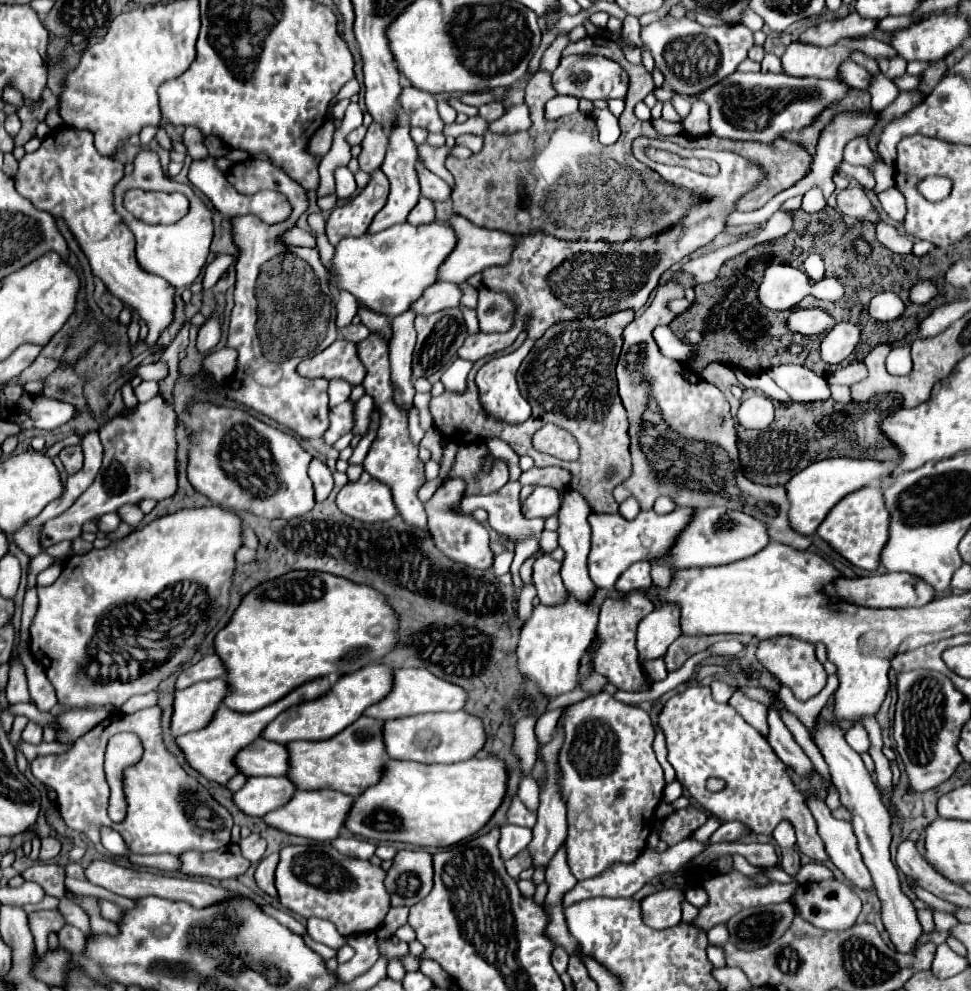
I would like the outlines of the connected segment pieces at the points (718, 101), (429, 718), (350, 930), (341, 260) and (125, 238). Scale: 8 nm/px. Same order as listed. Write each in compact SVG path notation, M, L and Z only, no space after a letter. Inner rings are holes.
M735 70L735 74L703 90L703 94L691 96L691 100L701 100L709 106L711 134L719 138L771 144L775 138L783 138L791 130L811 126L823 110L845 98L849 90L851 86L847 86L843 80L811 76L795 78L787 74L753 74Z
M437 712L417 714L385 722L383 728L387 754L393 760L413 760L421 764L455 764L473 758L487 742L487 732L481 718L467 712Z
M301 844L301 846L285 846L281 850L279 866L277 866L277 892L279 902L291 912L301 914L303 918L319 916L337 926L341 936L351 936L359 932L373 932L383 922L385 914L389 912L389 894L383 886L385 870L381 866L373 866L369 860L347 858L333 850L331 844Z
M437 220L421 226L403 222L377 234L343 238L335 248L335 276L329 282L339 290L351 292L359 306L393 318L395 314L409 310L411 302L417 302L423 290L439 280L437 270L453 252L455 244L455 230Z
M61 126L57 130L65 132L59 132L59 136L51 138L51 142L45 138L37 152L21 158L15 174L15 188L21 196L31 200L37 210L45 210L55 218L65 220L79 248L87 256L93 276L101 278L111 294L139 312L149 326L145 342L154 346L161 330L171 324L175 290L163 282L163 278L147 274L139 268L135 260L135 236L121 216L115 214L113 188L125 176L125 166L119 160L97 154L93 134L89 130L77 130L71 126Z

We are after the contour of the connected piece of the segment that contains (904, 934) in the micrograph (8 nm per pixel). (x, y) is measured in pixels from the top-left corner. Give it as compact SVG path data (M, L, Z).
M817 716L813 742L829 766L833 784L837 786L837 790L841 794L841 804L853 812L853 828L855 828L855 836L859 840L859 852L863 856L865 866L871 872L873 886L875 886L877 896L881 900L883 926L889 932L889 938L899 952L903 952L903 954L915 952L917 940L921 938L923 930L921 930L921 924L917 920L915 906L903 894L901 884L899 884L899 876L897 876L897 868L893 866L893 862L889 858L889 844L891 844L889 824L891 824L891 820L889 820L889 812L887 812L885 804L881 802L881 794L877 792L873 780L871 780L871 774L867 774L867 768L863 766L861 756L845 742L845 732L841 730L839 724L827 722L821 716Z

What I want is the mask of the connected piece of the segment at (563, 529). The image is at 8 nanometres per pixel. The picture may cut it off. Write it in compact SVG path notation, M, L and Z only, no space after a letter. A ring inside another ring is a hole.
M567 490L563 496L563 504L557 512L559 518L559 546L565 550L565 560L561 566L561 578L565 582L565 588L575 594L579 600L589 600L593 596L593 592L597 590L595 584L591 582L589 574L587 574L587 554L589 554L589 542L591 542L591 526L587 522L587 518L591 516L591 506L589 502L577 492L577 490Z

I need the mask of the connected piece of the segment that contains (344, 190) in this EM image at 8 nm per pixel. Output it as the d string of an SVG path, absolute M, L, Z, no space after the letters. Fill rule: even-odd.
M339 166L335 170L335 186L337 186L337 196L339 198L351 198L355 192L355 178L349 172L347 166Z

